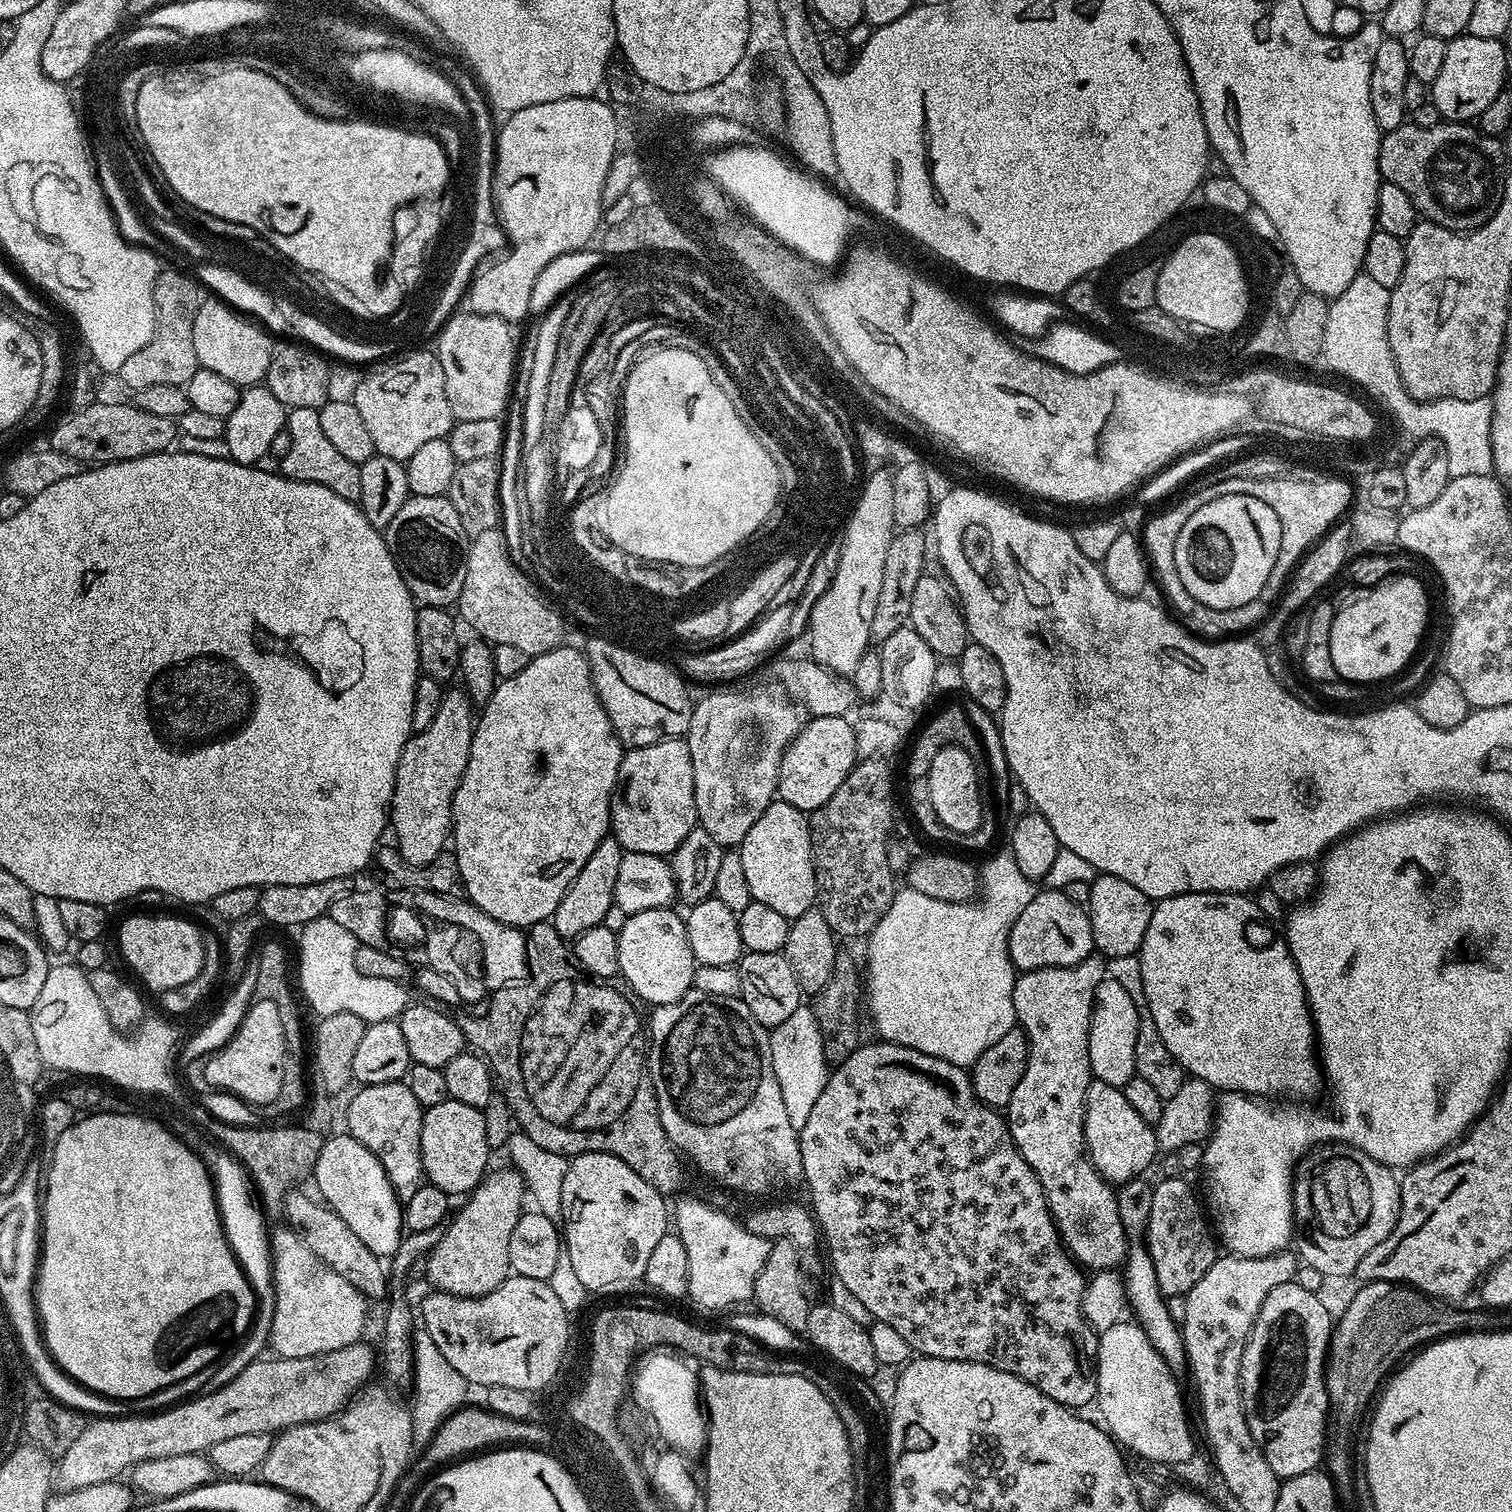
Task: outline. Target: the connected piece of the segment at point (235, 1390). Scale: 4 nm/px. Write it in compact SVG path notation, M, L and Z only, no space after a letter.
M366 1342L346 1346L330 1353L319 1353L310 1357L279 1357L274 1360L261 1358L252 1360L234 1382L215 1390L208 1390L205 1396L197 1400L188 1400L169 1412L160 1412L157 1416L131 1416L123 1418L96 1418L78 1434L78 1438L64 1451L58 1460L58 1480L65 1489L82 1486L94 1486L98 1482L114 1480L124 1475L133 1464L140 1464L150 1458L166 1458L170 1454L207 1453L218 1442L226 1438L235 1438L237 1434L279 1433L285 1428L293 1428L306 1422L325 1420L343 1412L354 1397L373 1379L372 1367L378 1360L372 1357L372 1348Z

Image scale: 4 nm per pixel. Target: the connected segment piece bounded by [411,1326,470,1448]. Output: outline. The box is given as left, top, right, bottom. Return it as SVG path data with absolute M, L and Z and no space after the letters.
M423 1326L415 1327L412 1333L413 1356L413 1389L416 1388L416 1398L412 1401L412 1443L415 1447L425 1447L433 1439L437 1430L465 1405L466 1394L470 1391L468 1381L462 1378L462 1374L454 1369L447 1361L430 1332Z

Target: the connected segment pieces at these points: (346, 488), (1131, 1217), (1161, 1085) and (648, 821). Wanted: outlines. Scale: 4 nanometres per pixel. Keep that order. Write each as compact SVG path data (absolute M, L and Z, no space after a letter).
M294 408L289 411L286 431L290 434L290 450L279 457L278 471L290 480L314 482L318 486L326 486L326 490L334 490L342 498L356 502L362 494L362 474L360 465L350 462L333 444L326 439L322 430L322 422L318 419L318 411L314 408Z
M1143 1175L1127 1180L1119 1185L1116 1192L1120 1221L1128 1239L1128 1255L1122 1265L1124 1289L1128 1295L1128 1308L1134 1315L1135 1323L1150 1338L1154 1350L1162 1354L1166 1366L1174 1374L1183 1373L1188 1367L1188 1355L1184 1349L1184 1334L1181 1325L1170 1314L1168 1301L1163 1290L1158 1286L1158 1274L1154 1270L1154 1258L1148 1253L1148 1219L1152 1217L1152 1203L1154 1202L1153 1181L1144 1180Z
M1139 955L1109 959L1106 964L1106 976L1126 989L1126 994L1130 994L1130 999L1134 1001L1134 1006L1138 1010L1138 1042L1134 1042L1136 1075L1146 1078L1146 1083L1157 1094L1162 1094L1164 1100L1174 1098L1174 1094L1178 1094L1178 1089L1184 1085L1186 1073L1184 1067L1174 1058L1172 1049L1166 1046L1166 1042L1162 1042L1158 1026L1154 1026L1154 1014L1150 1014Z
M665 738L654 742L650 746L642 746L641 748L628 748L623 753L620 762L620 778L618 781L618 794L612 798L612 823L610 825L611 835L616 837L616 841L625 852L637 852L638 854L654 854L655 856L667 857L675 852L676 847L682 842L682 838L686 838L686 834L690 834L690 830L697 827L696 819L696 799L694 798L694 766L690 762L690 750L688 749L687 739L684 738Z

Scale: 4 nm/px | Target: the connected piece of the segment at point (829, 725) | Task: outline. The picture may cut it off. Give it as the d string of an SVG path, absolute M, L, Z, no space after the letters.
M848 716L809 719L784 752L780 763L779 799L794 806L799 812L810 814L834 798L834 790L846 782L857 760L854 724Z

